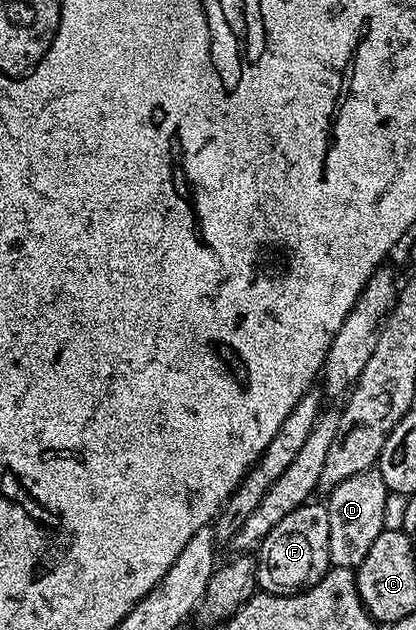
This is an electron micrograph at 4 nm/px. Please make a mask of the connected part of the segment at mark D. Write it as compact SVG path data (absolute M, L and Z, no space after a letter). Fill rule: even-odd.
M373 467L350 479L342 479L327 494L326 504L330 515L330 562L337 569L355 570L366 559L366 551L374 544L374 539L384 530L382 515L386 513L388 488L379 468Z

